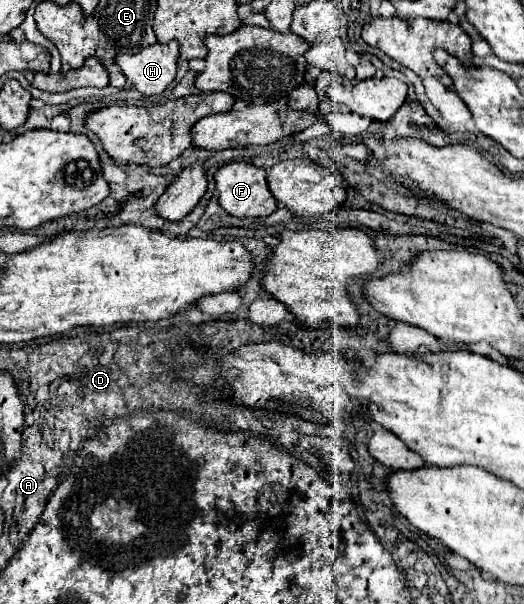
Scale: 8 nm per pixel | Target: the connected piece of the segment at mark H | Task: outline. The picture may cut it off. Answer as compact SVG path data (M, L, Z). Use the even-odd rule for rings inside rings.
M176 40L170 44L154 44L132 56L116 56L116 64L136 90L146 96L156 96L162 94L176 78L178 48Z

